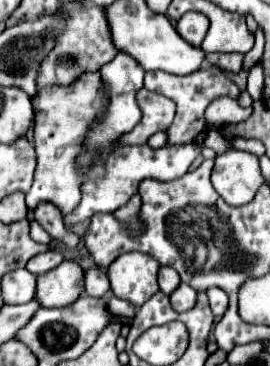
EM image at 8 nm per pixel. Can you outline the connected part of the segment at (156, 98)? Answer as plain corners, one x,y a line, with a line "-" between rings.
142,88
142,92
136,94
136,102
140,104
142,110
140,124
136,124
136,128
126,132
120,144
144,144
152,134
168,130
174,120
176,104
166,96

